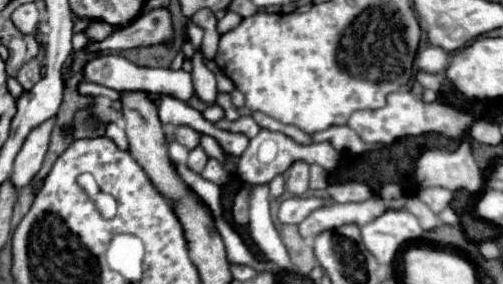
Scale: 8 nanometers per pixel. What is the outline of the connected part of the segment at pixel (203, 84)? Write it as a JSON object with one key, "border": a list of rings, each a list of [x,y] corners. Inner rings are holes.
{"border":[[[195,53],[193,57],[193,87],[197,97],[203,99],[205,103],[213,103],[215,97],[217,97],[217,82],[214,72],[209,71],[205,65],[203,65],[203,55],[201,53]]]}

